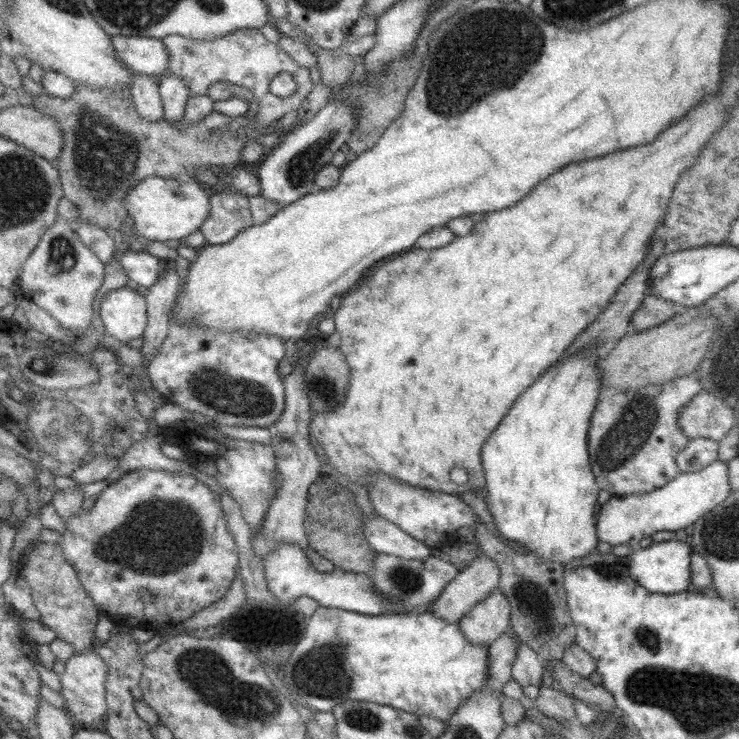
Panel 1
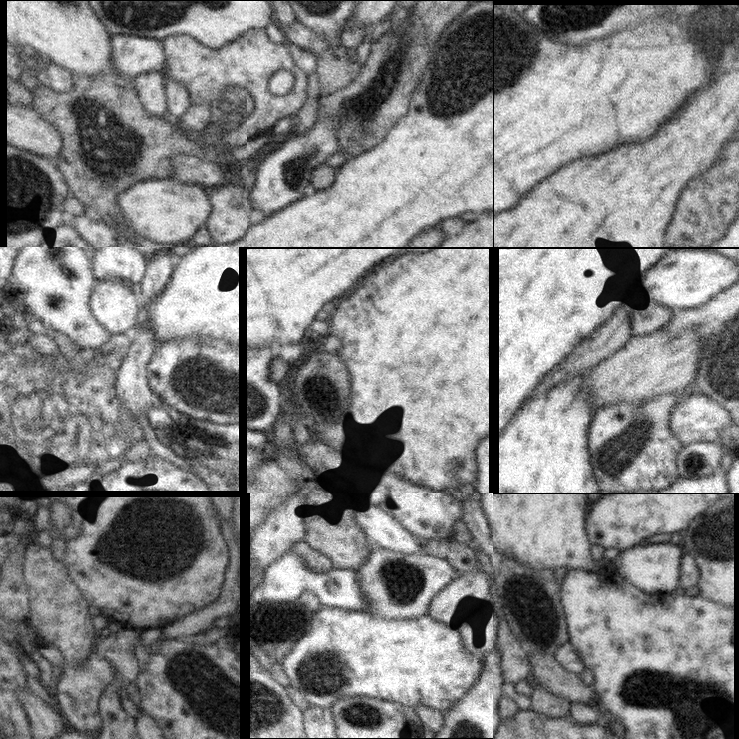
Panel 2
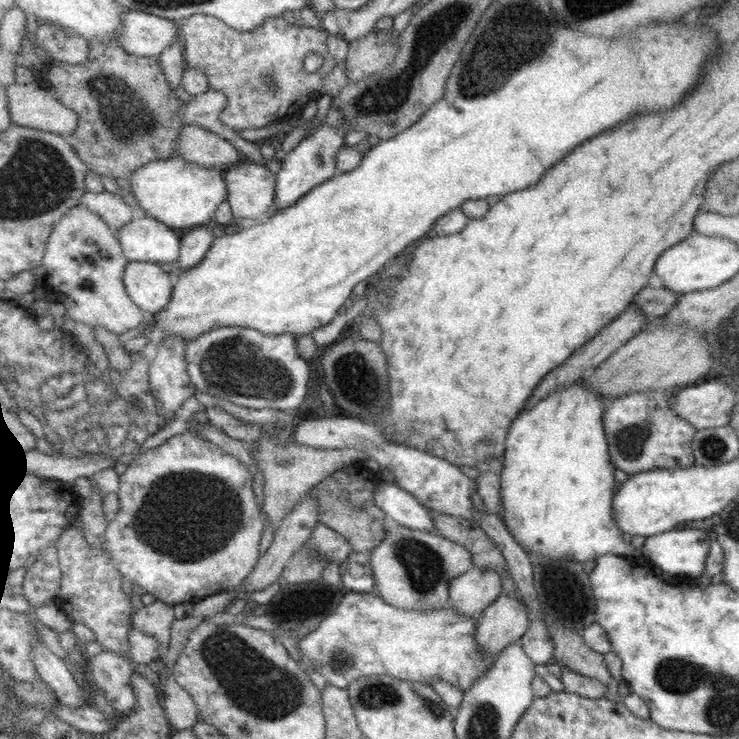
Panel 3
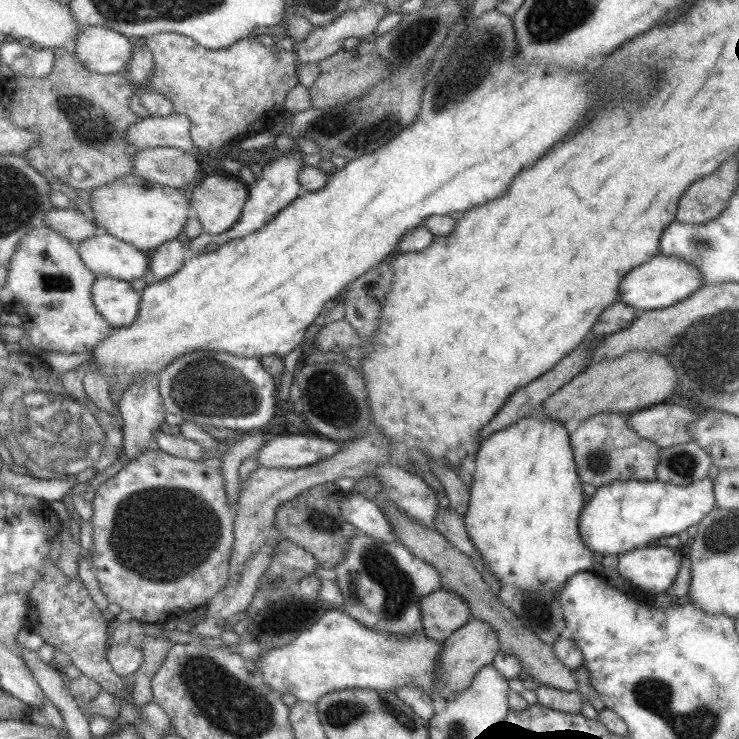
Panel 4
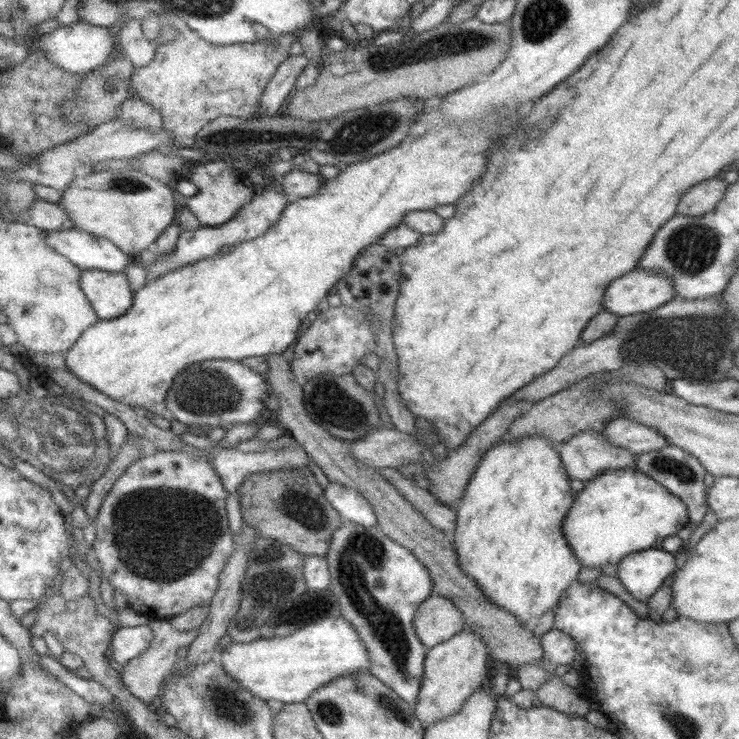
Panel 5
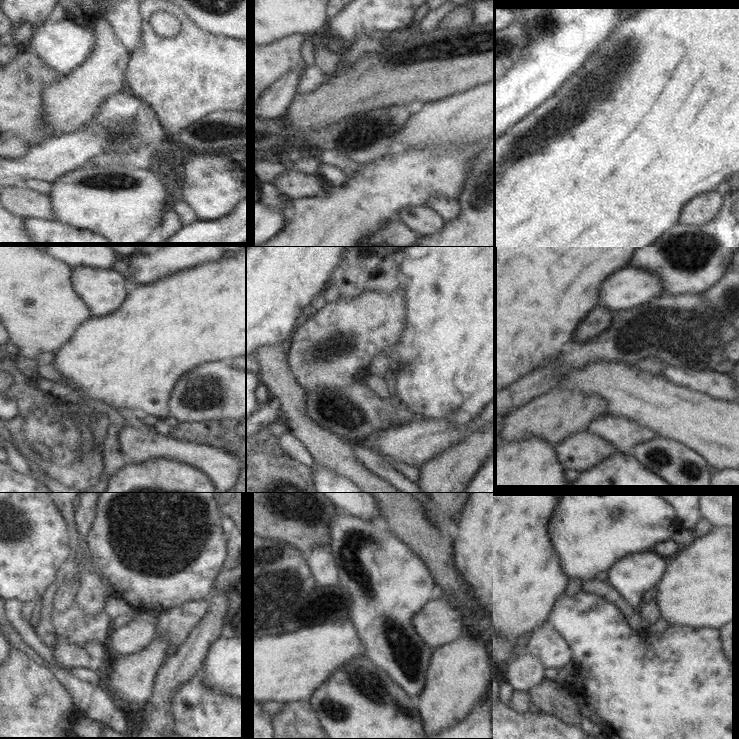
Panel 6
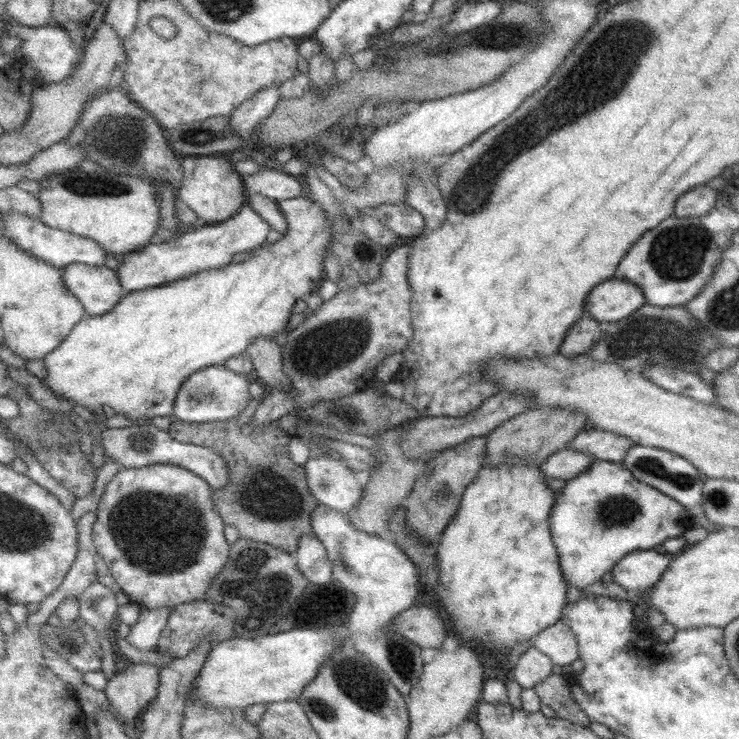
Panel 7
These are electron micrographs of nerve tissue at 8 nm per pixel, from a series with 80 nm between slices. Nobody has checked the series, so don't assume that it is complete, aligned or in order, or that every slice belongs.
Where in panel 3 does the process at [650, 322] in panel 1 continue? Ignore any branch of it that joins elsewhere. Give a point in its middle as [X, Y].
[653, 303]

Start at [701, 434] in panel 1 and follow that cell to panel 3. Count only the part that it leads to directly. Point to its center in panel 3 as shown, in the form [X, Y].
[705, 405]

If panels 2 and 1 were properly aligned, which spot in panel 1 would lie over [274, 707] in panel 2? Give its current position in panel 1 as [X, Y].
[271, 708]

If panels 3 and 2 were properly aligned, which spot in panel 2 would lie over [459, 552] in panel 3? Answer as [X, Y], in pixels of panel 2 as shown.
[436, 568]

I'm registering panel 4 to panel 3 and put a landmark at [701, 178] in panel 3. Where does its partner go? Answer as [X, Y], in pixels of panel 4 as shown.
[672, 193]

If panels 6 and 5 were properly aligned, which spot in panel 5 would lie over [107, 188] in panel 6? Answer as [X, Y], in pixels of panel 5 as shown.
[108, 193]

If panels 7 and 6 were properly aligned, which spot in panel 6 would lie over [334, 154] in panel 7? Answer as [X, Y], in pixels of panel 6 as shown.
[343, 153]

